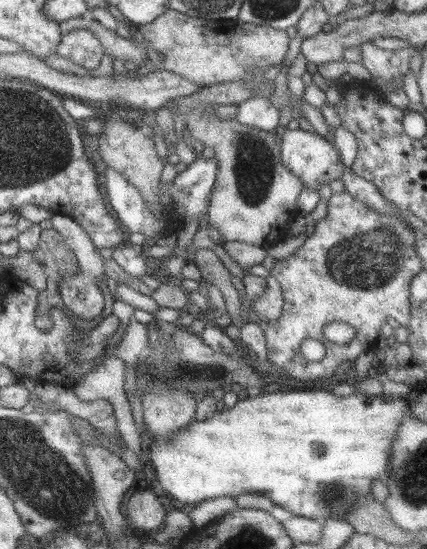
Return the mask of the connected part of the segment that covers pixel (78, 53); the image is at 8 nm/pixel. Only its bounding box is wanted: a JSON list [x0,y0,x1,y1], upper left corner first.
[57,28,106,70]

